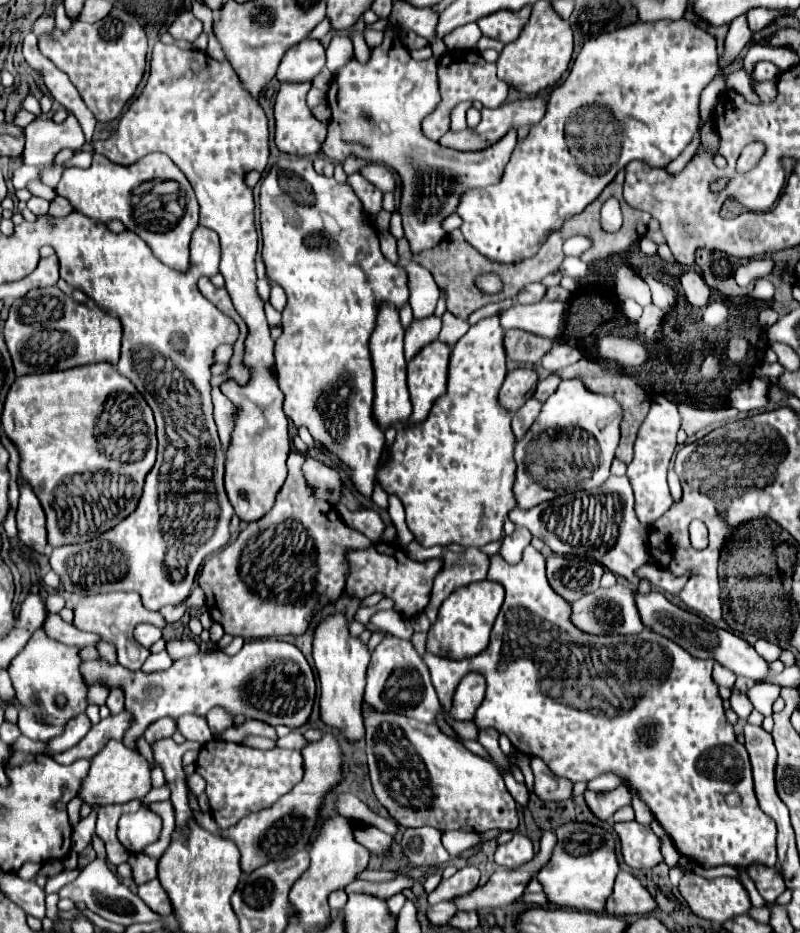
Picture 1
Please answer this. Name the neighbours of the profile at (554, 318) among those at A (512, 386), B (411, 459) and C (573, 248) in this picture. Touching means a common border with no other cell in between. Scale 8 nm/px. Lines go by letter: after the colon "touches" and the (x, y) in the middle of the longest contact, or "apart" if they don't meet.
A: apart
B: touches (500, 323)
C: apart

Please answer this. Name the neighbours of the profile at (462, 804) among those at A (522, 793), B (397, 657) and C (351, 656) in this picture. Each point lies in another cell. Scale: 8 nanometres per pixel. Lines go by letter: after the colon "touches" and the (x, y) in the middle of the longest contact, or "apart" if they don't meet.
A: touches (508, 789)
B: touches (398, 713)
C: touches (363, 719)

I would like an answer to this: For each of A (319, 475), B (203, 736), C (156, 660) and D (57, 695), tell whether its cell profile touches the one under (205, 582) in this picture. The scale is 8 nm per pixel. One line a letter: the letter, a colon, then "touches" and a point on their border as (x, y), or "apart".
A: touches (311, 488)
B: apart
C: apart
D: apart

